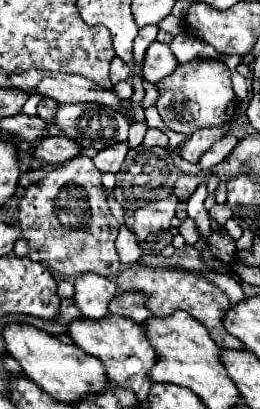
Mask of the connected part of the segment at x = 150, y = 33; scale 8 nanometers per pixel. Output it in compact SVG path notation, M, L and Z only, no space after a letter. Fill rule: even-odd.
M148 25L148 27L140 29L140 33L134 39L134 63L142 63L144 61L146 49L156 41L156 35L158 35L158 27L156 25Z

